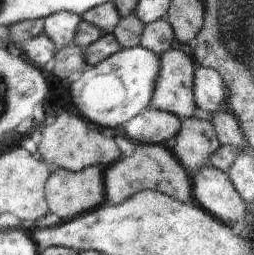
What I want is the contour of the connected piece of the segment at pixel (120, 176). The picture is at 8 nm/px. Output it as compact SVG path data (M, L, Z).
M136 142L132 155L124 160L116 161L105 169L107 174L107 204L119 205L140 191L150 189L160 191L164 195L183 203L192 202L192 187L186 171L172 157L172 153L162 145L151 145Z

